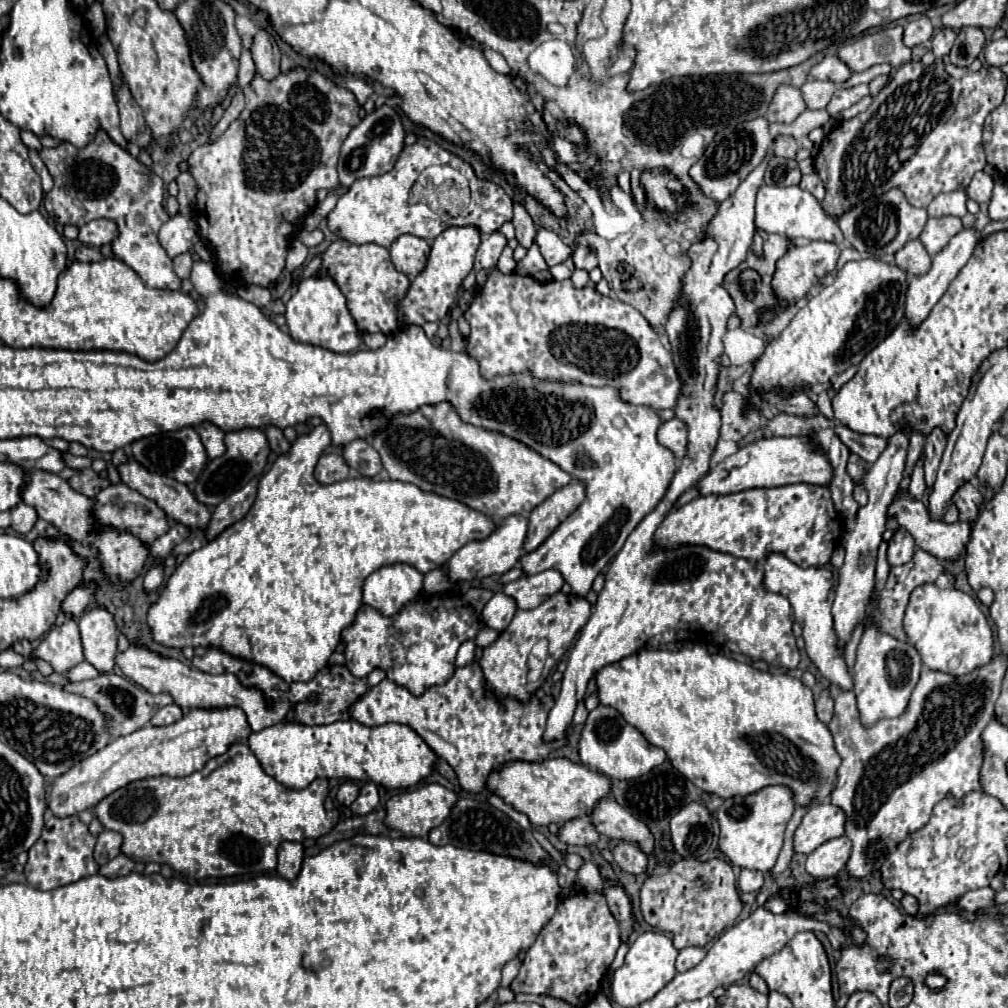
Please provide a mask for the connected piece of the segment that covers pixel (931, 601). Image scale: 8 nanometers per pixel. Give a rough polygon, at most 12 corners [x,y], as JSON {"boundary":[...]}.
{"boundary":[[919,585],[907,643],[953,677],[993,659],[993,631],[971,595]]}

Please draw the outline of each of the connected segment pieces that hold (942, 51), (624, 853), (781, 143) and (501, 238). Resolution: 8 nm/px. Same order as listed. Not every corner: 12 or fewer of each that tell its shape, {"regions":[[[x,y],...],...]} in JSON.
{"regions":[[[939,29],[933,55],[947,55],[955,43],[953,29]],[[621,841],[615,863],[633,875],[647,873],[647,855]],[[793,137],[773,141],[777,157],[795,159],[797,143]],[[501,231],[483,235],[475,271],[493,269],[507,239]]]}

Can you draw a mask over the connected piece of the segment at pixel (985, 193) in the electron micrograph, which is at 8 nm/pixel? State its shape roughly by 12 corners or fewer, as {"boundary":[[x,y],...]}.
{"boundary":[[985,171],[975,173],[967,197],[981,205],[993,195],[993,179]]}

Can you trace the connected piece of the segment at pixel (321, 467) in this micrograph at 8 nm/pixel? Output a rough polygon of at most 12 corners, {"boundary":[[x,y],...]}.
{"boundary":[[339,453],[321,455],[315,479],[323,485],[349,479]]}

